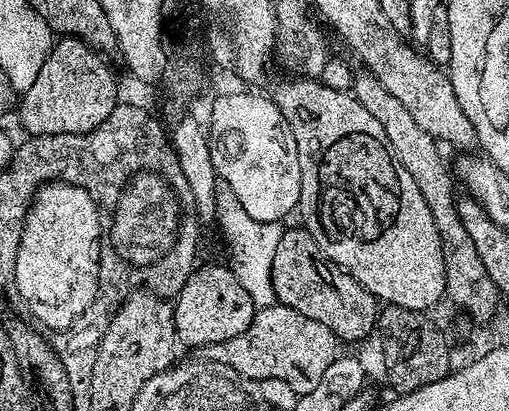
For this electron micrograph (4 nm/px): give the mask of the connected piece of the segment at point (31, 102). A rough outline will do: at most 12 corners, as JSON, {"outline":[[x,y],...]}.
{"outline":[[61,37],[18,102],[29,135],[85,134],[114,112],[103,53]]}

